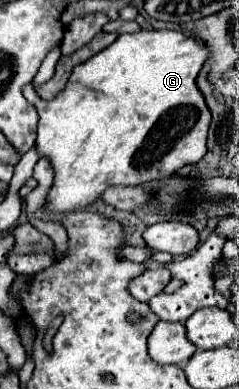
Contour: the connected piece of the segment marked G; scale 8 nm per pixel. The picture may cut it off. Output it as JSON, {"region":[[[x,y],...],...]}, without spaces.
{"region":[[[138,31],[132,35],[118,35],[118,39],[104,51],[78,65],[72,71],[64,93],[52,101],[41,99],[32,82],[25,85],[23,94],[40,115],[36,139],[38,153],[50,157],[56,173],[48,193],[48,209],[54,213],[74,211],[96,201],[108,185],[142,185],[144,181],[178,173],[188,163],[198,163],[206,153],[210,109],[196,85],[196,77],[208,55],[210,47],[182,31]]]}

